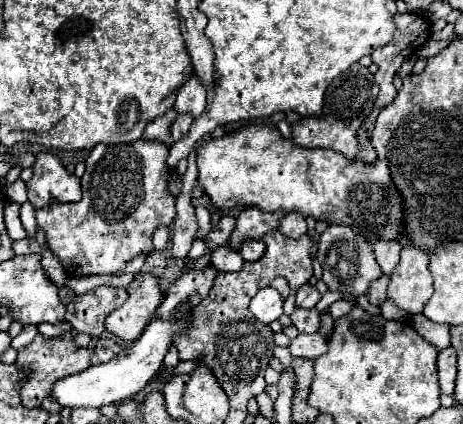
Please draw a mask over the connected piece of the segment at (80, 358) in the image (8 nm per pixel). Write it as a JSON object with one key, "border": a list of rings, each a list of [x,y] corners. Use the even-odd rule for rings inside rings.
{"border":[[[37,334],[35,340],[21,348],[19,350],[19,356],[17,356],[17,364],[23,366],[25,370],[29,370],[29,380],[19,388],[21,392],[21,402],[25,408],[37,408],[41,406],[43,398],[49,396],[49,390],[53,390],[53,382],[65,378],[65,376],[71,376],[71,374],[77,374],[77,372],[83,372],[85,368],[89,368],[89,358],[91,358],[91,352],[85,350],[85,348],[79,348],[73,340],[73,334],[61,334],[61,336],[55,336],[55,338],[47,338],[43,334]]]}

